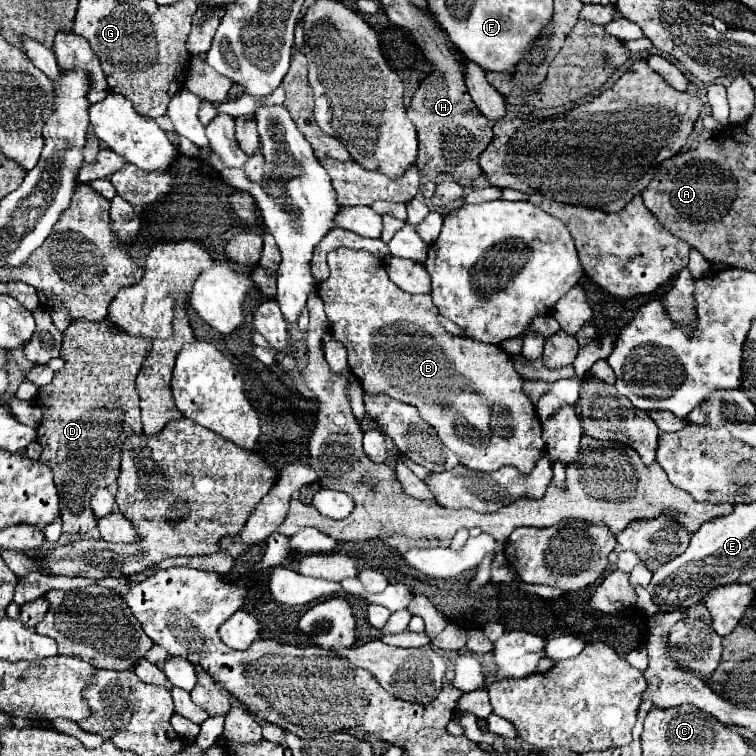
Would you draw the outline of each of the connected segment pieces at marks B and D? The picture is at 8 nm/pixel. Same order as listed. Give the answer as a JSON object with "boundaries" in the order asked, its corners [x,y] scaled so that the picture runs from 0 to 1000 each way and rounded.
{"boundaries":[[[[446,328],[433,341],[438,365],[419,378],[419,386],[430,402],[435,439],[459,460],[462,487],[475,500],[480,516],[485,521],[509,519],[522,529],[552,537],[557,553],[578,569],[583,585],[623,622],[642,624],[681,616],[689,624],[700,624],[721,601],[721,585],[716,579],[716,558],[700,524],[692,519],[692,500],[684,495],[676,471],[660,458],[594,442],[581,426],[581,413],[570,392],[541,389],[522,378],[512,365],[509,347],[496,336]]],[[[99,423],[83,442],[81,474],[86,476],[86,487],[73,495],[70,505],[52,513],[46,534],[57,542],[57,556],[49,566],[49,582],[57,590],[57,601],[52,606],[54,614],[65,616],[73,630],[73,643],[78,651],[78,672],[83,688],[83,706],[115,706],[126,698],[126,680],[120,677],[118,661],[128,646],[139,640],[149,640],[157,630],[157,598],[163,582],[171,571],[187,571],[187,545],[184,545],[184,524],[179,516],[181,492],[200,463],[200,450],[173,447],[163,439],[155,439],[136,426],[115,426]]]]}

